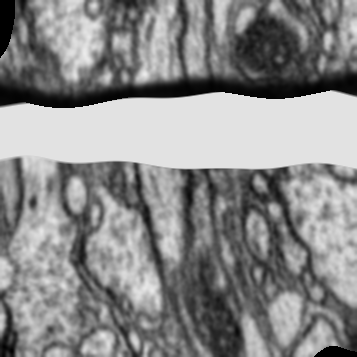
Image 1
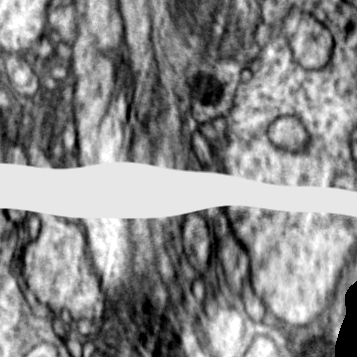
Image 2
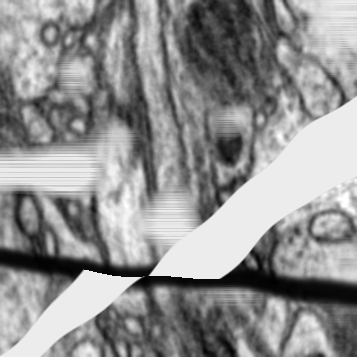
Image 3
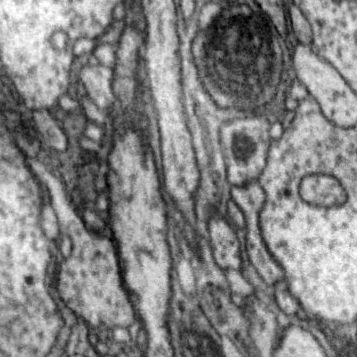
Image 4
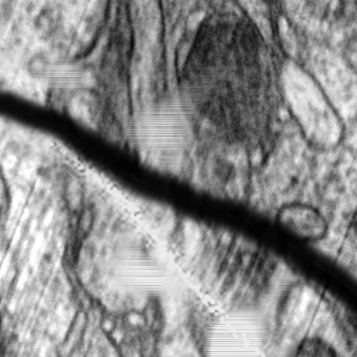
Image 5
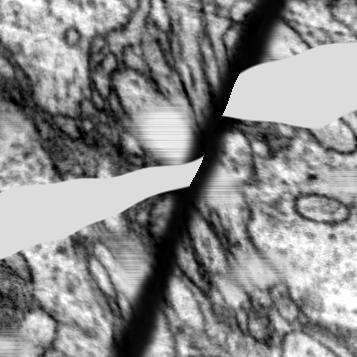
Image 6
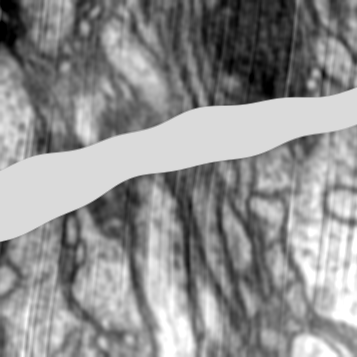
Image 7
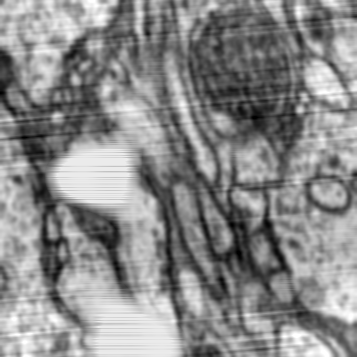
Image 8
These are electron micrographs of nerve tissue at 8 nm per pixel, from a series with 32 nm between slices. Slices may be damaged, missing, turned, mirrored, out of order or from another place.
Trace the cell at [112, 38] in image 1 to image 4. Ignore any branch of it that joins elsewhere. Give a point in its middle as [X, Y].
[97, 79]

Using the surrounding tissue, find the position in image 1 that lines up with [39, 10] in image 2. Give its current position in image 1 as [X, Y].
[101, 31]

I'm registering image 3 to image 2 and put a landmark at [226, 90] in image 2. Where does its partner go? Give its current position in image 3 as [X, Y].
[243, 137]

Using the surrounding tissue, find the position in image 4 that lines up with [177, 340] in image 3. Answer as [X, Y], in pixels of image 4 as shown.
[162, 339]

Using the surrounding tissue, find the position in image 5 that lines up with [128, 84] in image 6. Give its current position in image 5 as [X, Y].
[81, 105]

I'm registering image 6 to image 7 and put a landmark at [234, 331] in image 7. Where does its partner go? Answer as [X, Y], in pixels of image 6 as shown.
[218, 319]

